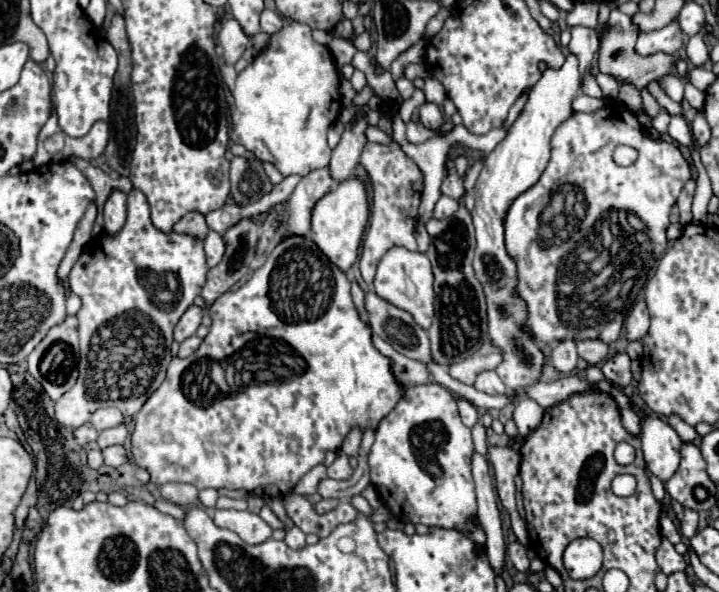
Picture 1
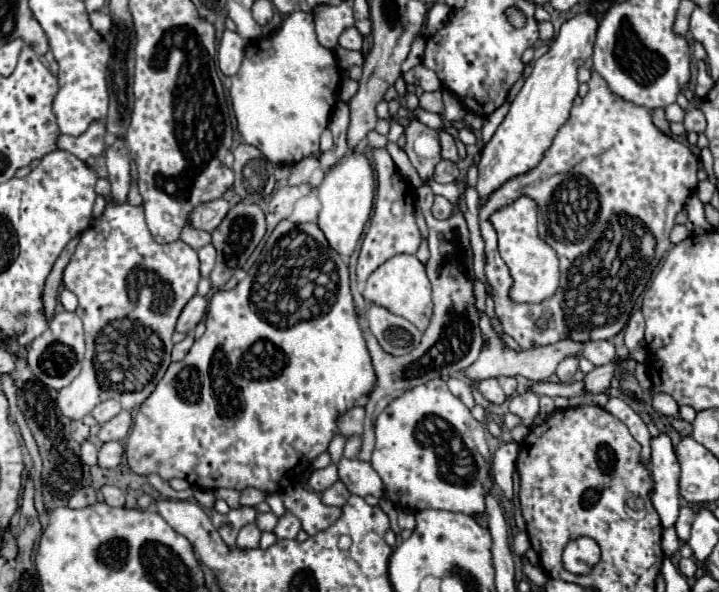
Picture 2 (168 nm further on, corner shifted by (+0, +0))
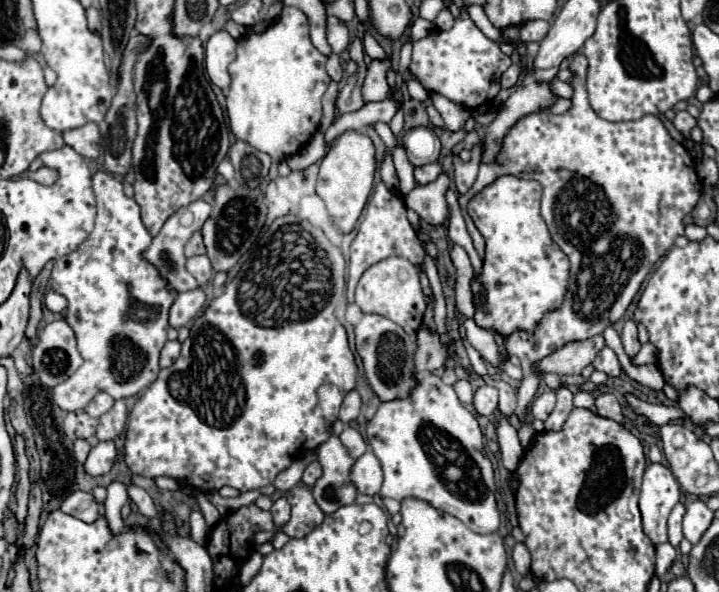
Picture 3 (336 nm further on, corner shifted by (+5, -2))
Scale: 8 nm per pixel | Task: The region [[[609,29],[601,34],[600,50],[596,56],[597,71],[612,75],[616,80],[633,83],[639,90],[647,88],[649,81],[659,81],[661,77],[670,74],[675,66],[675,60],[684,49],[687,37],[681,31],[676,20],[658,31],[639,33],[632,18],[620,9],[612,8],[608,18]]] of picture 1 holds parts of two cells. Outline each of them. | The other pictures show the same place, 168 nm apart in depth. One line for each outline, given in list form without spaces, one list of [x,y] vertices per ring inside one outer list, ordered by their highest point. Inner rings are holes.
[[[612,8],[608,18],[609,29],[601,34],[600,50],[596,56],[595,67],[598,63],[597,71],[612,75],[616,80],[633,83],[639,90],[647,88],[649,81],[659,81],[661,77],[670,74],[675,66],[676,57],[673,55],[665,55],[665,53],[655,53],[649,57],[637,55],[635,44],[639,31],[632,23],[632,18],[625,15],[620,9]]]
[[[676,20],[669,23],[658,31],[649,33],[639,33],[635,44],[637,55],[649,57],[655,53],[665,53],[665,55],[673,55],[678,57],[678,49],[680,52],[684,49],[687,37],[681,31]]]

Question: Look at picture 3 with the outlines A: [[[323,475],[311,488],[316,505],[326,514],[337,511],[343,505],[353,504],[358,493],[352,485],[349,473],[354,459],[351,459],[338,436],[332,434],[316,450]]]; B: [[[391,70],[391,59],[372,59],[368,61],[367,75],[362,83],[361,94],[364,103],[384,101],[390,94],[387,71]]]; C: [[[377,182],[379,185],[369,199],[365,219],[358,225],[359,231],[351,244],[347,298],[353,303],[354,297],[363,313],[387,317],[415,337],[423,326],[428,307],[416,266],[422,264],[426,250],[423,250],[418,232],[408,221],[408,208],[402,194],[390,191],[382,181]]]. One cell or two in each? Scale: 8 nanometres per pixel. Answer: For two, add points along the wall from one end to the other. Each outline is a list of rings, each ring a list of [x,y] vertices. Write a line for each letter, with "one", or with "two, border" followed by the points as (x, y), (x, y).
A: one
B: one
C: two, border (415, 266), (402, 256), (387, 256), (375, 262), (358, 279), (354, 288), (354, 296)

